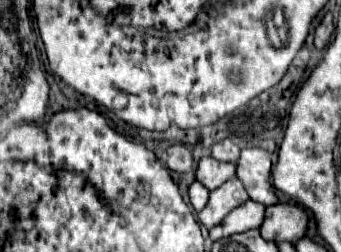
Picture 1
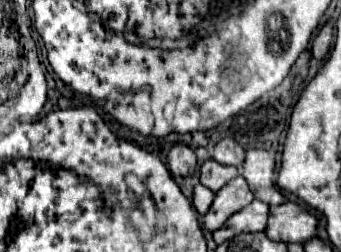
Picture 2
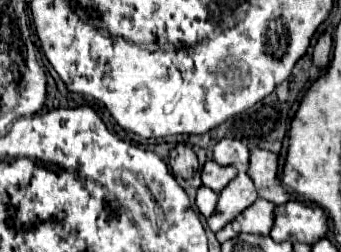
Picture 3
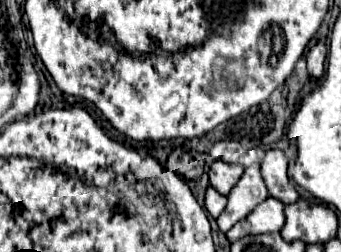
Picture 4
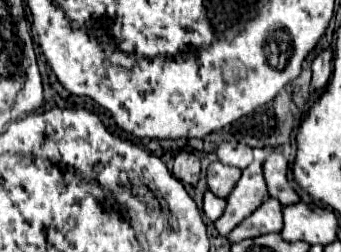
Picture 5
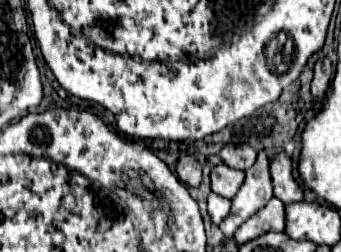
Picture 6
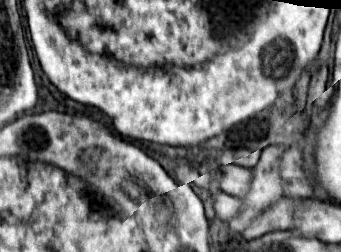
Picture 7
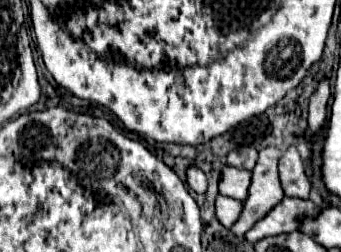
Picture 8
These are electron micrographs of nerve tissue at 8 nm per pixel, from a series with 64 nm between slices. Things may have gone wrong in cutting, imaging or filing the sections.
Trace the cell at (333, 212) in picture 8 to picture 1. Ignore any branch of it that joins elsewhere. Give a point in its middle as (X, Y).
(283, 222)

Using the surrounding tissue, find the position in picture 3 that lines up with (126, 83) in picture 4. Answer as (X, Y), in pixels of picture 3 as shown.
(131, 82)

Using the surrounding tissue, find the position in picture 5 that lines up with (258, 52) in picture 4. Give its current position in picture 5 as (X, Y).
(263, 51)

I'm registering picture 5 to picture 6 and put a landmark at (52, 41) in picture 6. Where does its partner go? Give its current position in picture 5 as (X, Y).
(52, 41)

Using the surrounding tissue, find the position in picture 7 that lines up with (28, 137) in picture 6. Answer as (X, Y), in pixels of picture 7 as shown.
(24, 140)

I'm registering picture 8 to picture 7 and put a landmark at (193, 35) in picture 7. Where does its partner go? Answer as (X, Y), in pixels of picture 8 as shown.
(197, 32)

